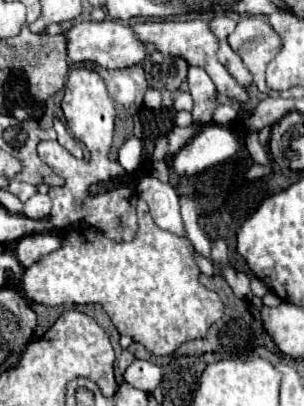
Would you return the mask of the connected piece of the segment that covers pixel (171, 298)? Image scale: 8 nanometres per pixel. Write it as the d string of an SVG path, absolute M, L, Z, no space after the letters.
M143 199L138 200L136 212L138 229L135 239L131 239L129 243L109 241L109 237L105 237L95 227L75 229L73 233L67 233L63 237L63 243L57 251L53 251L51 255L45 255L29 269L25 269L21 283L23 283L25 295L31 301L43 303L49 307L99 303L121 335L127 335L133 341L141 343L153 355L171 355L181 343L205 337L207 329L217 319L223 317L223 311L221 311L223 307L221 307L219 295L215 291L207 291L199 283L201 271L195 263L189 239L157 227Z

